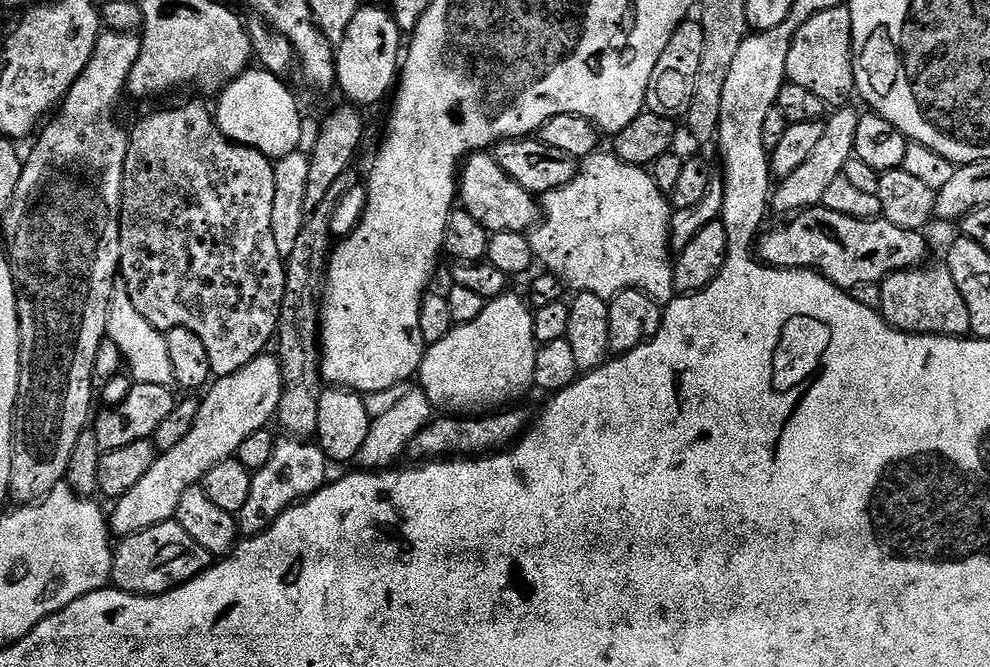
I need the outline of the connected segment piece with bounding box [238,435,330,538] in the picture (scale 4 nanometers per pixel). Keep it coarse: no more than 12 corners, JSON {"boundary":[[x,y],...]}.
{"boundary":[[277,439],[252,473],[239,535],[266,531],[329,483],[319,443]]}

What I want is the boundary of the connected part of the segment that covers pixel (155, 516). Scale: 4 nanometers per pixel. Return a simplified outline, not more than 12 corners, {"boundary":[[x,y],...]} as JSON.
{"boundary":[[279,359],[203,393],[194,426],[113,503],[113,537],[169,523],[210,466],[273,423]]}

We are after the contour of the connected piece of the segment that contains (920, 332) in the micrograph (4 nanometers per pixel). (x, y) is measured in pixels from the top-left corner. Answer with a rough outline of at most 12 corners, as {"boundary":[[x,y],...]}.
{"boundary":[[947,263],[892,272],[879,313],[913,336],[972,331]]}

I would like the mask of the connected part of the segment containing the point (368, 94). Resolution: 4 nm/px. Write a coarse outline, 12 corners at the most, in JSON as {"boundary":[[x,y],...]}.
{"boundary":[[361,6],[335,49],[345,101],[376,104],[402,67],[387,7]]}

